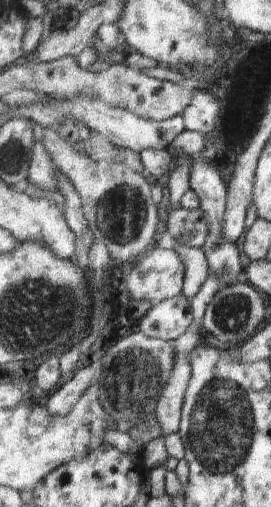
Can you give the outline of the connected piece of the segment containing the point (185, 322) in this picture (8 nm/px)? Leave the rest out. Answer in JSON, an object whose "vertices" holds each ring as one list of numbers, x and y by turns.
{"vertices":[[187,296,171,297,154,304,140,324,141,332,150,338,177,341,184,336,195,322,195,312]]}

